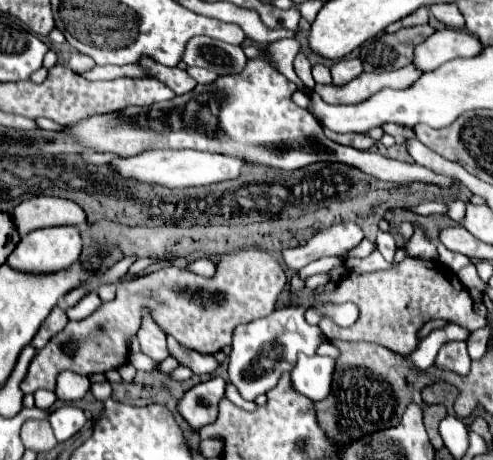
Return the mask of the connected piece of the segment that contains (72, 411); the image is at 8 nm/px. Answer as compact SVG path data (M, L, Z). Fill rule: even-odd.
M63 405L49 415L49 423L55 431L57 441L67 441L69 437L73 437L85 425L85 421L87 421L87 417L85 417L83 409L75 407L75 405Z

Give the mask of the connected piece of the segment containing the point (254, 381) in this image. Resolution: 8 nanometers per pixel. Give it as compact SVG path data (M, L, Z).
M307 305L299 307L279 307L269 317L239 325L233 335L233 349L229 355L229 381L237 387L243 399L255 401L257 395L267 393L285 371L291 371L301 353L315 355L317 347L327 339L319 327L305 321Z

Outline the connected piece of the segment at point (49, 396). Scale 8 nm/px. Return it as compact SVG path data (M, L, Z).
M39 389L34 393L35 406L40 409L49 408L57 400L53 391Z

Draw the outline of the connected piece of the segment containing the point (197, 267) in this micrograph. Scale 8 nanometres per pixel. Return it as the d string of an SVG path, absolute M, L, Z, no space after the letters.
M195 259L187 265L187 269L191 269L191 273L199 273L201 277L211 279L215 275L215 265L209 259Z

